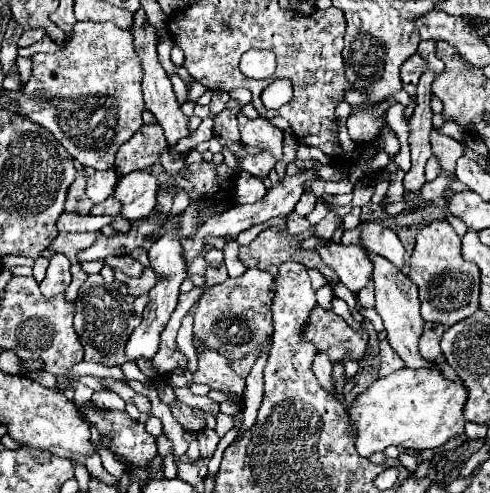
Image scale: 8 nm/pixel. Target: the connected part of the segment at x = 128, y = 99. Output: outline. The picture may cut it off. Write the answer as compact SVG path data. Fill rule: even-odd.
M75 23L71 41L51 53L39 53L31 57L33 61L33 75L27 85L21 87L19 97L19 115L29 117L37 125L45 127L53 133L53 137L81 163L89 165L97 171L111 169L115 163L117 149L143 127L141 113L145 109L143 103L143 67L139 65L139 55L133 47L133 37L129 31L119 29L111 23Z

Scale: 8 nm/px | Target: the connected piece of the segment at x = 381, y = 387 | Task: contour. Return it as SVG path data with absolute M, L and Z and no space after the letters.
M399 369L389 377L377 379L347 409L355 433L355 449L361 457L371 457L391 445L405 451L441 447L453 435L463 433L465 401L467 389L445 379L439 369Z

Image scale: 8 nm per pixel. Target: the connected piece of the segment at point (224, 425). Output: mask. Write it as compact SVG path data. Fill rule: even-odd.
M219 413L217 415L217 427L215 427L215 431L217 431L217 435L219 437L223 437L229 429L233 429L235 427L235 421L233 421L233 417L229 417L229 415L223 415L223 413Z

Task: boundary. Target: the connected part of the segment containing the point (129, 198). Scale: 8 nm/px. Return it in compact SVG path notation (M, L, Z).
M131 171L123 175L115 187L113 197L123 203L121 215L127 219L139 219L153 211L159 183L149 171Z

